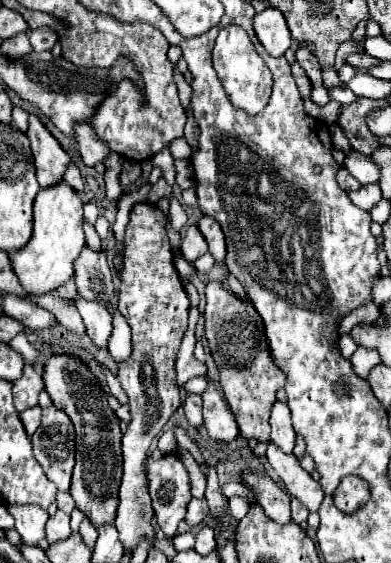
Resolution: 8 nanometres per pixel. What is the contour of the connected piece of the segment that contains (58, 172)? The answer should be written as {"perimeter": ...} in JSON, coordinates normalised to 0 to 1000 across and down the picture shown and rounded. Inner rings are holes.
{"perimeter":[[[87,202],[77,206],[77,227],[66,242],[82,256],[92,316],[102,330],[107,334],[143,330],[159,320],[174,291],[184,288],[179,277],[159,266],[148,249],[118,231],[118,224]]]}

